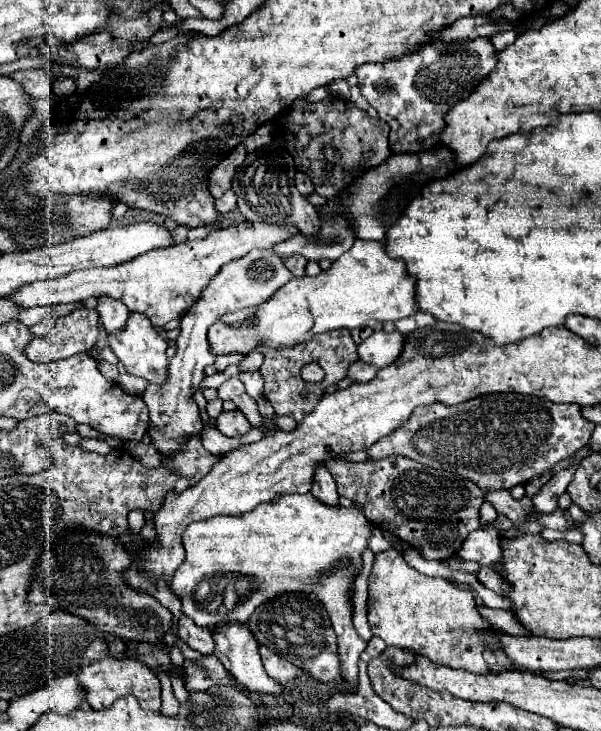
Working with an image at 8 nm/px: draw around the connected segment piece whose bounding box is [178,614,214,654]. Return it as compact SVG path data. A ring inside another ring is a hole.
M180 616L178 620L178 636L194 650L202 652L202 654L212 654L214 650L214 642L212 642L212 634L208 628L200 628L196 626L188 616Z

